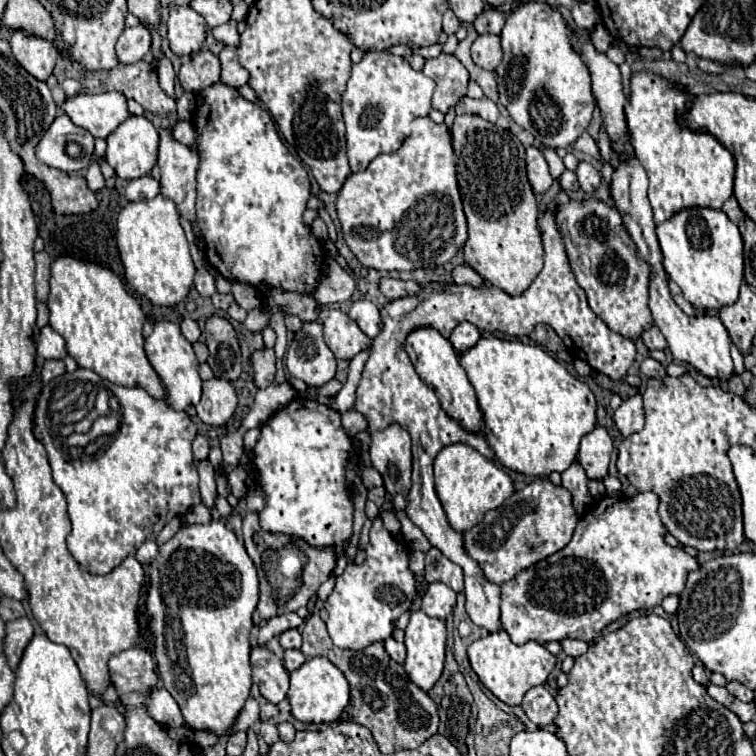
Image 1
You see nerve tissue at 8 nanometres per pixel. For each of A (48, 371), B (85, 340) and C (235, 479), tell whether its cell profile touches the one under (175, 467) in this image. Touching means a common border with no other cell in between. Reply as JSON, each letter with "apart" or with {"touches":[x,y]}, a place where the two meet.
{"A":{"touches":[54,377]},"B":{"touches":[121,385]},"C":"apart"}

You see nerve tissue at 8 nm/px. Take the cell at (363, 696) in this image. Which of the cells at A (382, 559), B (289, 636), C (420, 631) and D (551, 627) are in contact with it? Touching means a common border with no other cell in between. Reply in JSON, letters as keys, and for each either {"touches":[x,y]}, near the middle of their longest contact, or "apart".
{"A":{"touches":[346,648]},"B":{"touches":[301,640]},"C":{"touches":[411,680]},"D":"apart"}

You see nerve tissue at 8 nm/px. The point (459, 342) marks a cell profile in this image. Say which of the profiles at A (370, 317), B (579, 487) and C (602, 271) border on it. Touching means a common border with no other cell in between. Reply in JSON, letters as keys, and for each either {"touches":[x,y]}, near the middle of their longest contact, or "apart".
{"A":"apart","B":"apart","C":"apart"}

